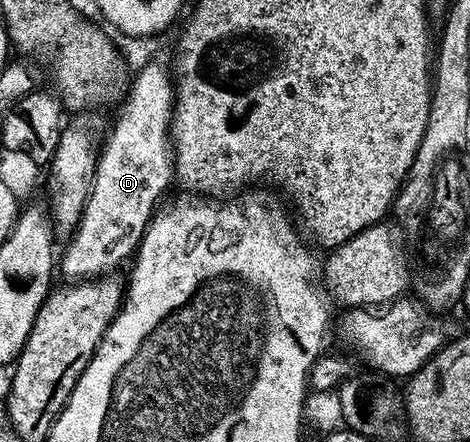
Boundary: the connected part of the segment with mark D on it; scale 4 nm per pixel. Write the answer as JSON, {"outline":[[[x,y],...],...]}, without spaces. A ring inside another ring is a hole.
{"outline":[[[148,61],[140,69],[140,74],[132,81],[132,90],[128,93],[128,98],[124,101],[124,106],[120,109],[120,114],[116,117],[116,122],[111,122],[110,131],[112,127],[112,134],[107,134],[106,140],[103,142],[102,148],[99,150],[99,157],[97,158],[96,175],[93,179],[93,187],[89,193],[89,199],[85,204],[84,214],[81,215],[80,225],[77,227],[75,233],[67,242],[68,250],[64,253],[64,258],[59,258],[58,269],[65,273],[65,278],[68,279],[95,279],[111,274],[112,269],[116,269],[124,260],[127,262],[129,258],[135,254],[136,250],[140,248],[140,241],[144,237],[144,232],[148,229],[148,223],[152,220],[152,214],[158,208],[160,196],[168,189],[168,184],[171,186],[174,181],[174,150],[170,144],[170,126],[172,124],[172,110],[174,108],[174,81],[170,76],[170,69],[163,65],[160,61]]]}

